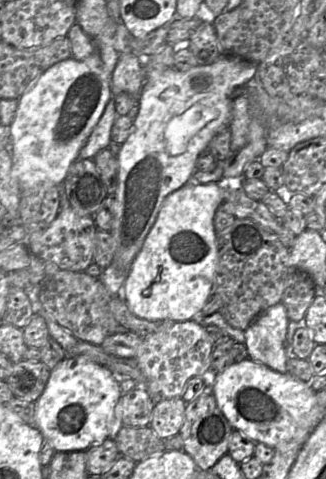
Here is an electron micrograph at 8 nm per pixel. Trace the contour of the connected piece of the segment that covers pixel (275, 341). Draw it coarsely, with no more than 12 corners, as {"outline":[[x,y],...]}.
{"outline":[[281,302],[244,330],[249,358],[287,372],[289,321]]}

